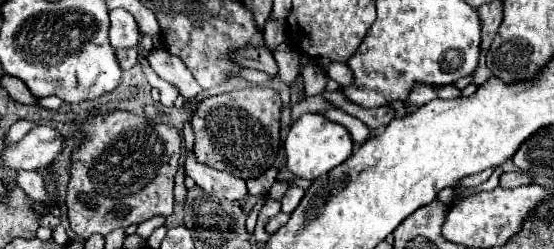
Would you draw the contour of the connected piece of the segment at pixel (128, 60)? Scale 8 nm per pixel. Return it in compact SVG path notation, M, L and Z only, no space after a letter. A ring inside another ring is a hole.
M124 49L116 51L116 59L122 69L130 69L132 65L136 65L136 57L138 57L138 51L134 51L134 49L130 49L130 53Z

